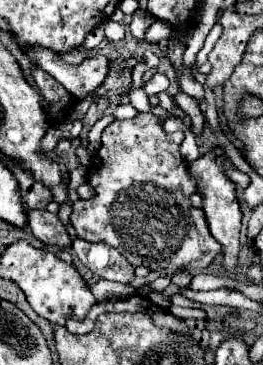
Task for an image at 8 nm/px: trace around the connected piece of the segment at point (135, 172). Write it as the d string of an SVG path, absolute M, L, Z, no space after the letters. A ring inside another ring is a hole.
M137 113L133 119L113 121L103 131L103 145L87 171L87 183L93 185L95 197L73 203L71 221L77 235L91 243L107 243L119 249L133 267L145 265L161 275L205 269L221 253L221 245L209 233L203 211L189 201L189 195L195 191L195 181L187 173L187 161L179 153L183 137L181 131L165 133L153 113Z

